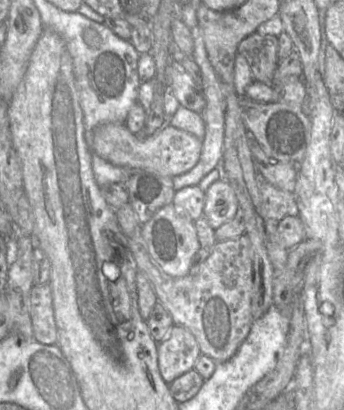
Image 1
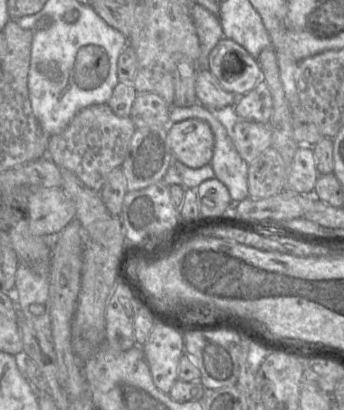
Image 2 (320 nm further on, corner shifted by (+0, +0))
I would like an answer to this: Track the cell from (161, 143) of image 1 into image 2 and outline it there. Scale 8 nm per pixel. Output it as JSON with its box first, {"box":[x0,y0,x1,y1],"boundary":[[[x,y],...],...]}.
{"box":[168,118,214,168],"boundary":[[[198,118],[169,123],[168,144],[173,157],[190,168],[201,168],[211,162],[214,134],[210,125]]]}

